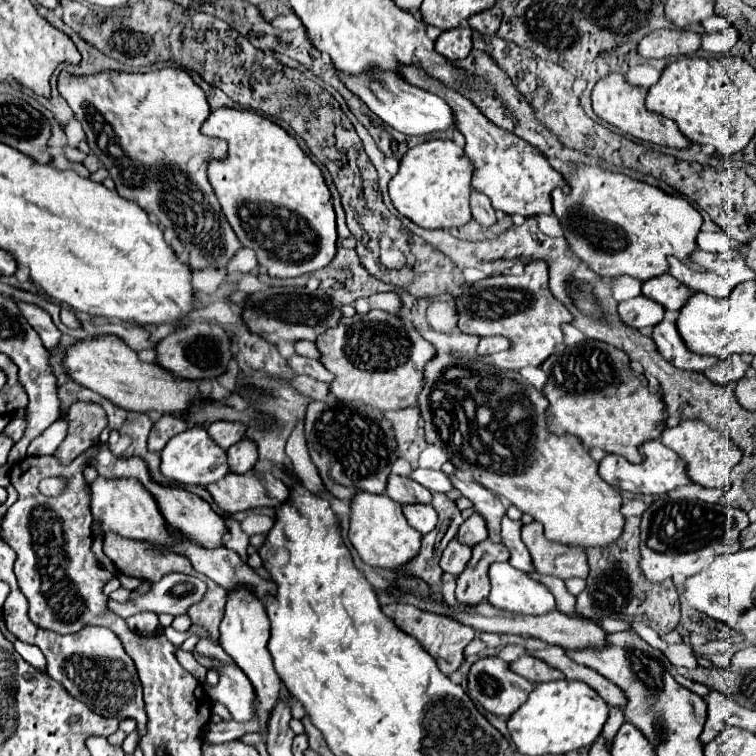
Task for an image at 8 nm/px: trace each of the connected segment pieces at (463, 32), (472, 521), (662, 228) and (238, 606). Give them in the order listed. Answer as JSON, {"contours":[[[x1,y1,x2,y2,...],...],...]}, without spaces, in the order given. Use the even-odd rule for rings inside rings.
{"contours":[[[470,28,446,30,436,40,436,52,442,54,450,62,466,58,470,50,472,50,472,30]],[[472,514,468,520,464,520,464,524,458,528,456,534,458,542,464,546,476,546,478,542,488,538,488,528,486,528,486,520,482,514]],[[576,166,570,188,568,196,552,192,554,214,562,222,564,238,574,254,598,276,632,276,646,282,668,272,668,256,676,256,690,268,704,270,690,260,702,218,684,198,668,196,660,188,598,166]],[[236,590,228,596,228,606,226,606,226,614,222,618,220,624,220,640,218,644,222,646,222,650,234,660,234,664,248,676,248,680,254,686,254,718,248,720,247,723,236,722,218,722,218,724,208,724,208,732,206,738,210,738,210,742,226,742,226,740,234,740,240,738,246,733,264,734,268,728,268,718,272,708,278,702,278,694,280,694,280,678,274,670,274,662,270,658,270,652,266,648,270,638,270,620,268,614,264,610,264,604,250,592,250,590]]]}

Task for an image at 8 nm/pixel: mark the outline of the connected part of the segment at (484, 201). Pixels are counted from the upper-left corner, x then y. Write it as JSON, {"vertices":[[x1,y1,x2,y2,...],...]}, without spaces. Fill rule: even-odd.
{"vertices":[[472,192,472,196,470,196,470,208,472,208,472,218,480,226,492,226,496,222,496,212,490,206,490,200,484,194]]}

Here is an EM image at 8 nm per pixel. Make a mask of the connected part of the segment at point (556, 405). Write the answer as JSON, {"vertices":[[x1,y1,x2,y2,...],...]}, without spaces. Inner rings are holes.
{"vertices":[[586,340,586,342,572,346,572,350,566,350,566,352,560,350,556,354,552,354,542,364,542,370,548,376,544,392,546,392,546,398,550,402,548,426,552,432,574,434,576,438,580,438,580,442,586,448,600,448,608,454,620,454,634,464,642,462,640,446,648,440,660,438,660,434,664,430,666,404,664,404,660,394,650,392,648,380,644,374,640,374,640,378,634,376,634,370,630,368,630,360,622,350,608,346,604,342]]}

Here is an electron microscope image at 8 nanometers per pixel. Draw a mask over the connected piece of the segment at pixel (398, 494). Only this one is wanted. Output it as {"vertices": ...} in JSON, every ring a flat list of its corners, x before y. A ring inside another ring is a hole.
{"vertices":[[390,474,388,478,388,488,386,494,400,502,400,504,430,504,432,502,432,494,428,488,420,486,416,480,406,478,406,476,398,476,398,474]]}

